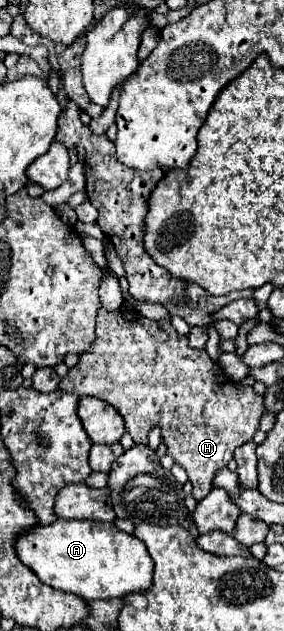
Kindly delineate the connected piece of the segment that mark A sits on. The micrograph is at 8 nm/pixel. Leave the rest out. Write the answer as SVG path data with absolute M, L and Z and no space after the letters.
M56 519L56 523L34 527L30 533L18 537L16 553L40 581L54 589L74 593L84 601L144 593L154 573L154 561L148 557L146 545L134 535L120 531L114 523Z

